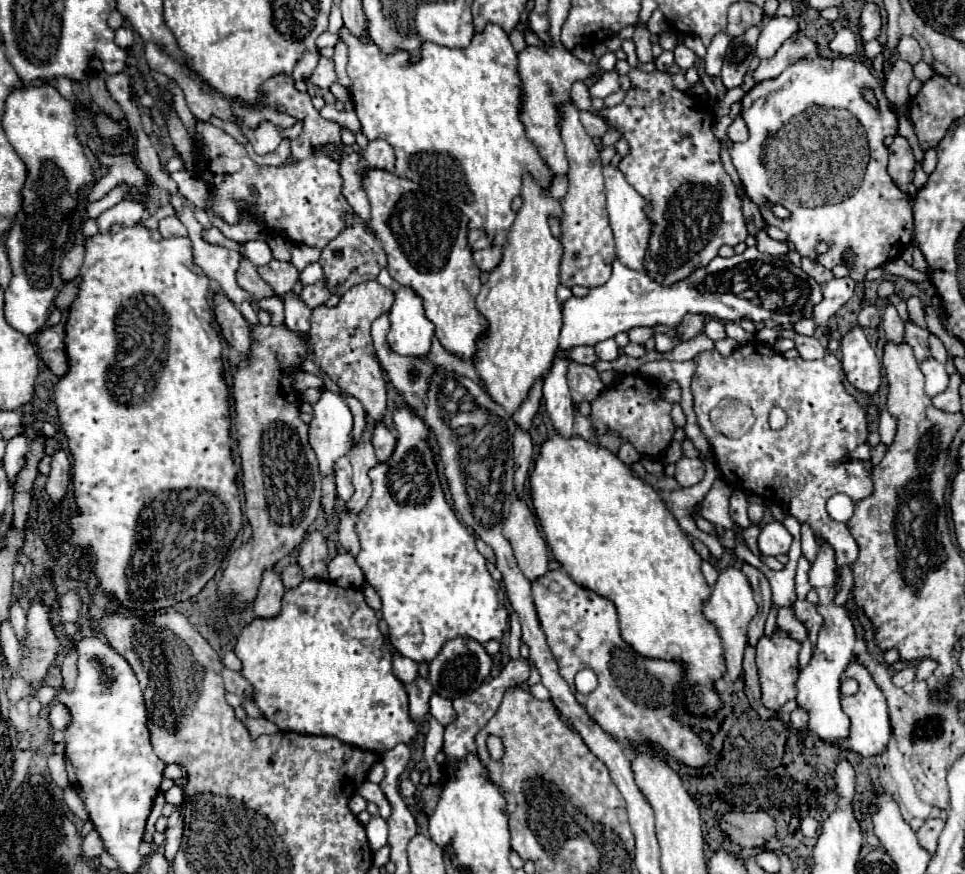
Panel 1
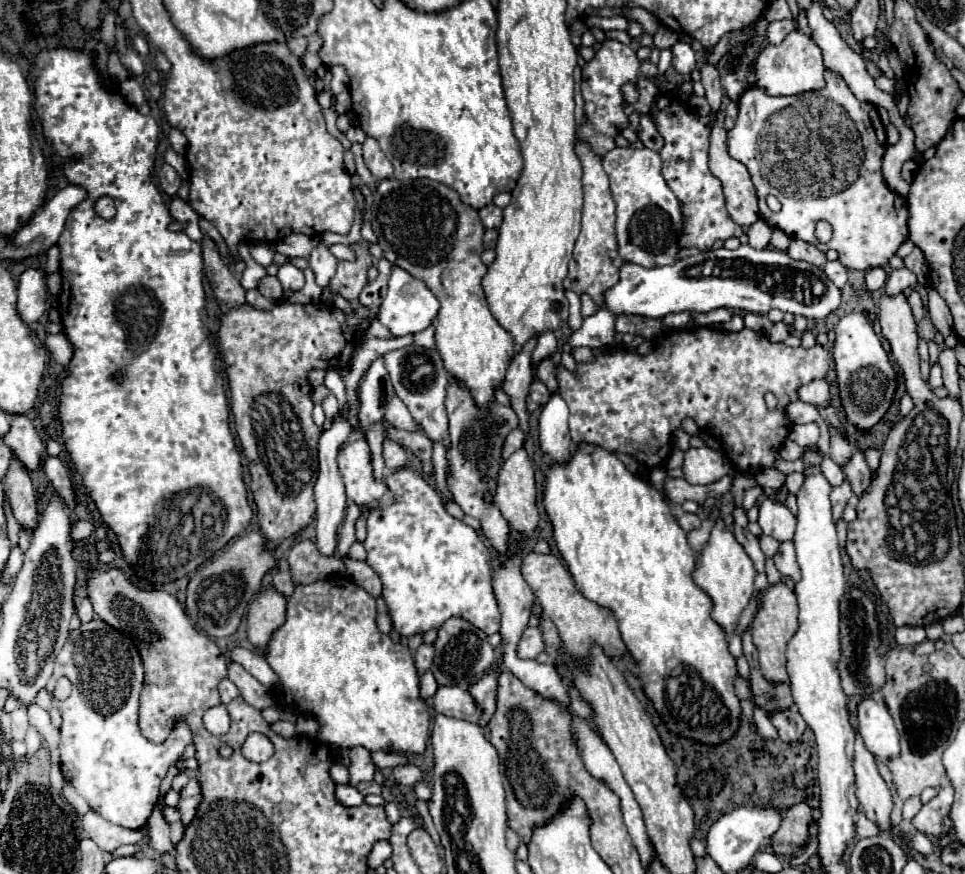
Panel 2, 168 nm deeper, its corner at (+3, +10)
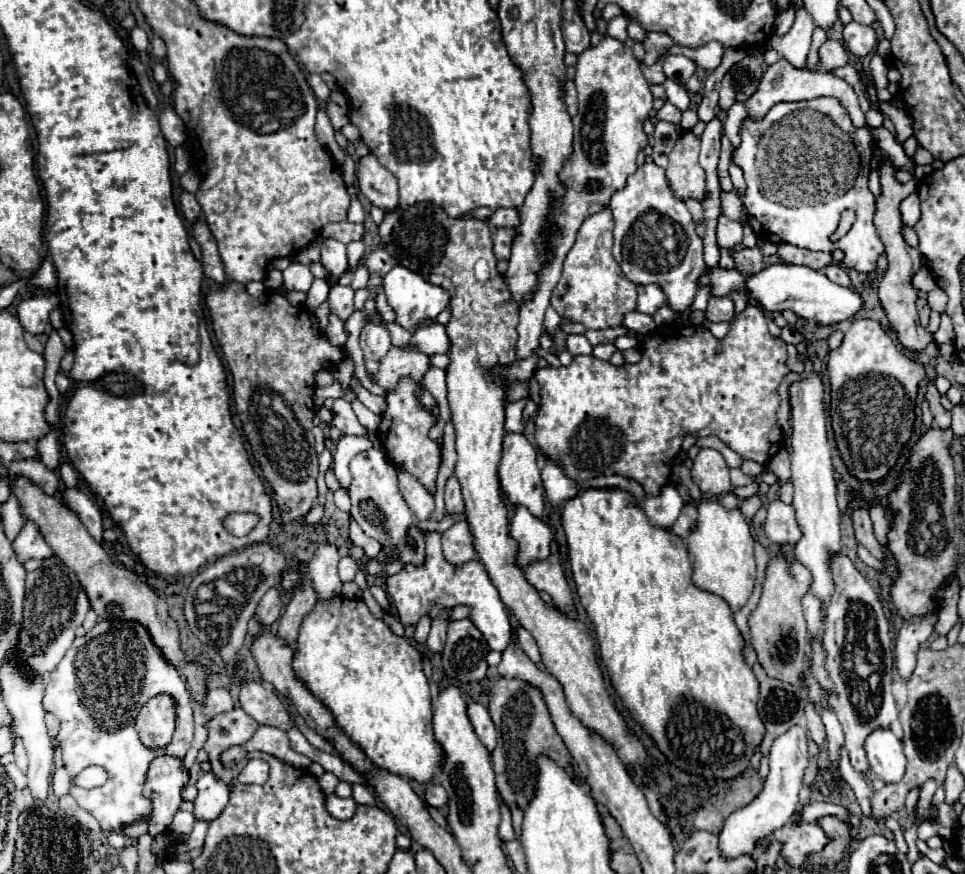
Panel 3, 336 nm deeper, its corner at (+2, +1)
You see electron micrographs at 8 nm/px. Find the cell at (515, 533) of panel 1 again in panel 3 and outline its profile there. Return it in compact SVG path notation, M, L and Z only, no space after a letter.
M505 433L505 437L503 437L503 459L499 463L499 479L501 479L503 495L513 505L527 507L535 517L543 515L545 493L543 493L543 483L541 483L541 471L537 467L537 451L533 449L533 445L527 441L525 435Z

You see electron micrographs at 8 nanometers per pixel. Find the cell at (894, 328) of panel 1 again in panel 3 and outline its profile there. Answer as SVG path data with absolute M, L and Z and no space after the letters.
M925 267L913 277L913 285L919 289L919 291L933 291L935 289L935 277L931 271L927 271Z

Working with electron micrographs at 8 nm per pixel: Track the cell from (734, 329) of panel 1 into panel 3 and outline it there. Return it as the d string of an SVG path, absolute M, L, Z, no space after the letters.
M711 297L707 307L707 317L711 321L731 321L735 315L735 305L729 297Z

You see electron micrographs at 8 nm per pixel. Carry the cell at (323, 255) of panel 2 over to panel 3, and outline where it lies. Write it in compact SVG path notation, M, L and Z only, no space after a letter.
M325 239L321 245L321 263L329 269L329 275L337 279L347 269L347 253L345 245L337 239Z

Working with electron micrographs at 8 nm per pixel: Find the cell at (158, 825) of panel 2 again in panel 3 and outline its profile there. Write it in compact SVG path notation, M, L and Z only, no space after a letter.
M155 757L147 771L143 795L151 801L149 835L167 831L181 805L181 791L189 781L189 769L179 757Z

